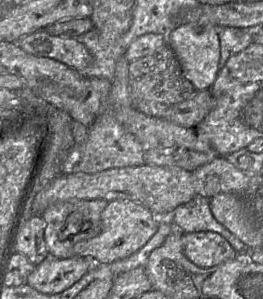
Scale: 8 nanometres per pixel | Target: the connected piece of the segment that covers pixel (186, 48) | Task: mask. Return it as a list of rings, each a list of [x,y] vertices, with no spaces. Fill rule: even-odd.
[[[185,24],[167,36],[184,76],[198,91],[210,89],[220,71],[220,29]]]

